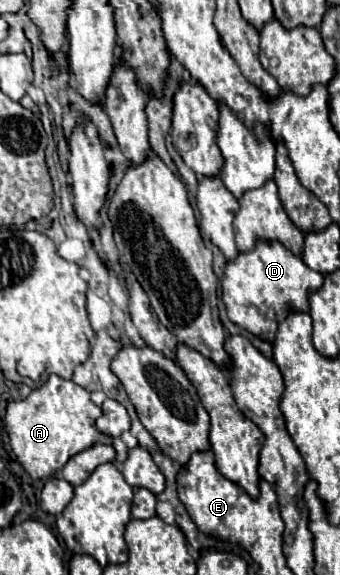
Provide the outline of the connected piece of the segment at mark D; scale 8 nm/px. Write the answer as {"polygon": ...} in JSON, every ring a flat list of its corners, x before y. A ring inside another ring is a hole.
{"polygon":[[256,243,256,247,250,253,238,253,234,261,230,261,224,269,222,279,222,301,228,309,228,317,232,323,242,327,244,331,250,331,252,335,274,341,278,323,268,321,258,313,258,307,262,303,268,303,276,307,280,317,288,317,292,311,308,311,308,297,320,289,324,277,318,271,312,271,304,261,296,255,292,255,284,245,280,243]]}

